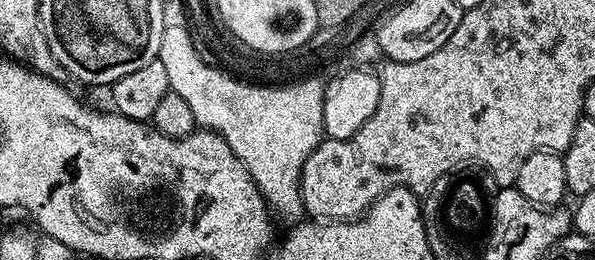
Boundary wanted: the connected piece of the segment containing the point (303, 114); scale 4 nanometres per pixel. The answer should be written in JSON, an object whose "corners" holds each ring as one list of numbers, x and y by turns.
{"corners":[[184,23,165,24,158,59,162,67,166,67,169,90,186,99,190,111,194,111,197,126,212,130,226,142,230,151,234,151,236,158,247,167,260,193,275,212,277,209,284,217,299,218,304,213,304,203,300,199,299,191,300,172,306,159,325,136,322,119,325,82,319,81,316,75,309,75,291,83,258,85,233,77,204,60,202,53,192,45,191,32]]}

